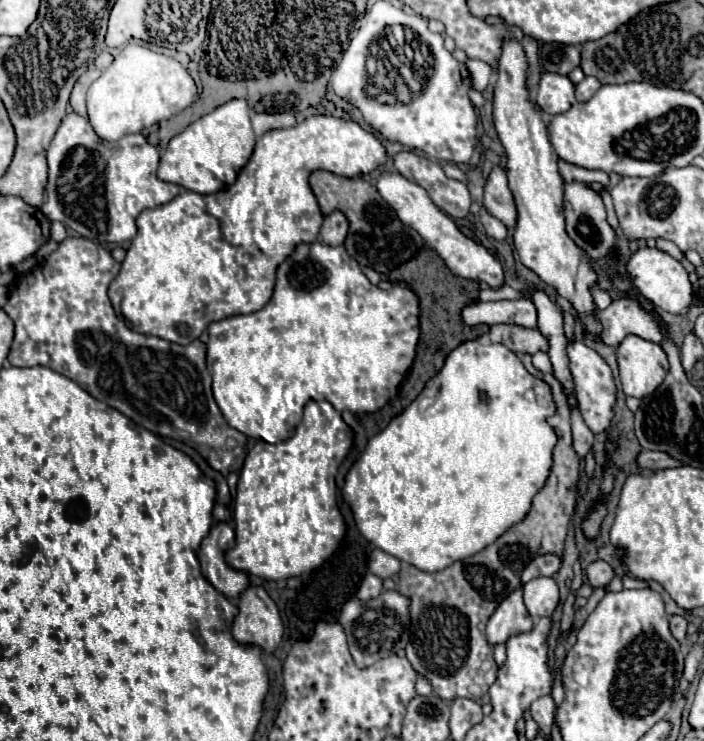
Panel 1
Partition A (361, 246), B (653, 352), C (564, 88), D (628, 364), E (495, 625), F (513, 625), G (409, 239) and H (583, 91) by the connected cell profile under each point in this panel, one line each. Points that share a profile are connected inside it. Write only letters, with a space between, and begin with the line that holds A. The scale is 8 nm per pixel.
A G
B D
C
E F
H

